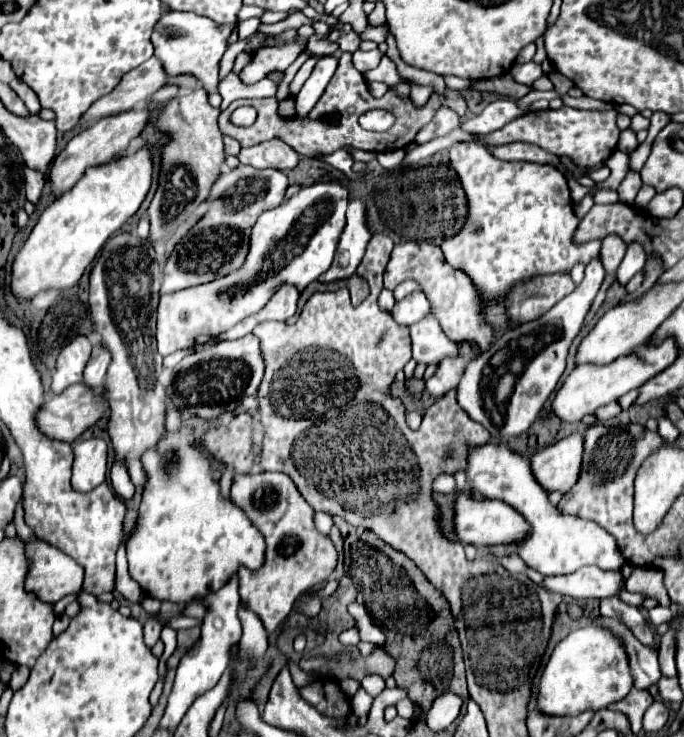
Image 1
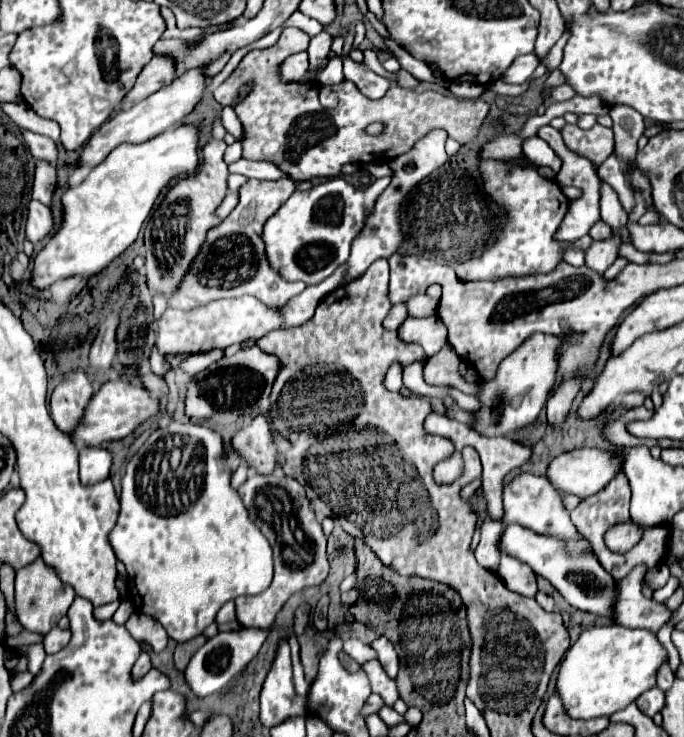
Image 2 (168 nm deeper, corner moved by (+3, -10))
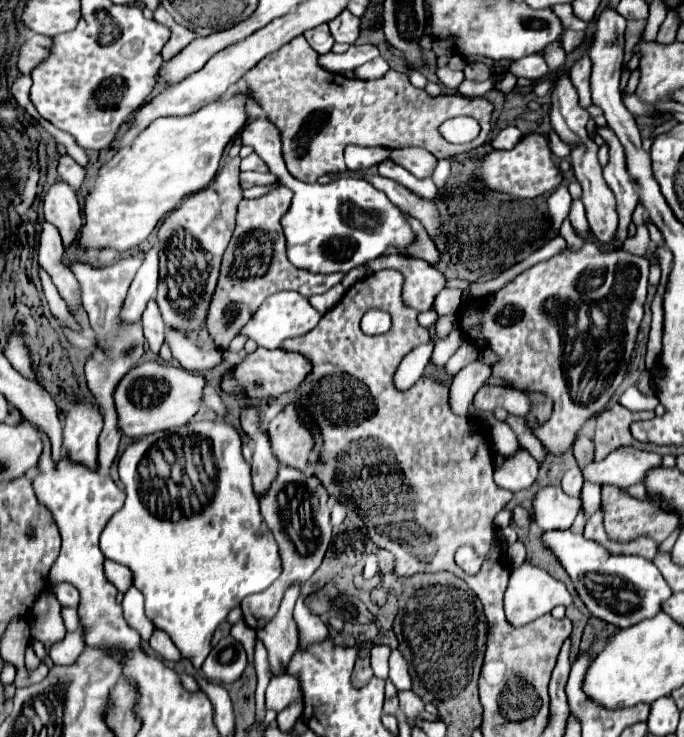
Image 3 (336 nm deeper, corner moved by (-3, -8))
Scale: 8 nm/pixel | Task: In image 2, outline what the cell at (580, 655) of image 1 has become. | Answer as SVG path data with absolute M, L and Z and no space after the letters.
M620 624L590 628L584 630L576 644L566 652L566 658L560 664L556 690L566 712L574 718L588 720L612 716L656 686L656 674L664 662L668 662L668 652L650 630L626 628Z

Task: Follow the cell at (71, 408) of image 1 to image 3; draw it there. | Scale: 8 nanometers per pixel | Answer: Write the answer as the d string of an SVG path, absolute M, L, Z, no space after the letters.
M144 362L134 366L120 380L120 386L116 386L114 394L120 432L130 438L140 438L142 434L154 434L158 430L168 430L172 426L186 424L200 406L204 384L204 376L192 374L184 368L156 362Z

